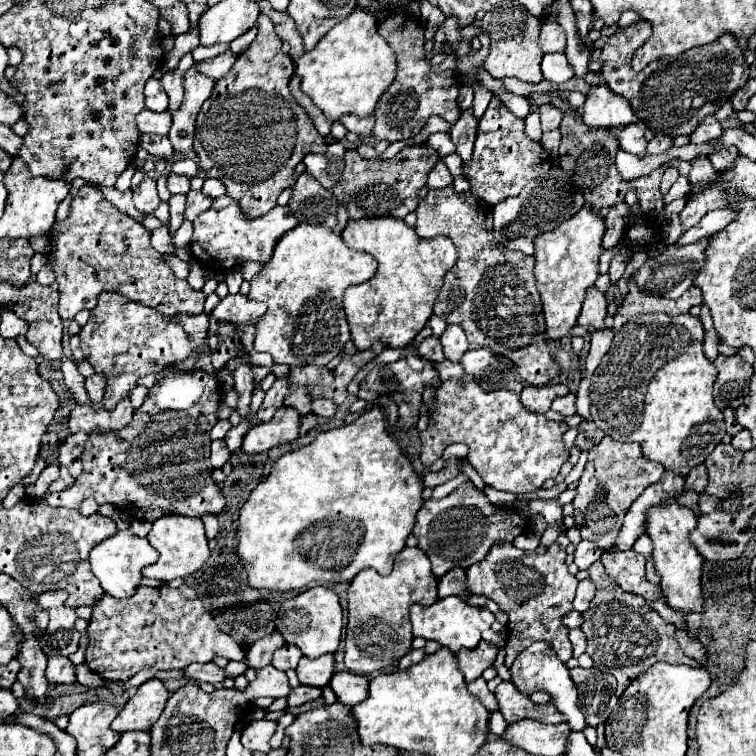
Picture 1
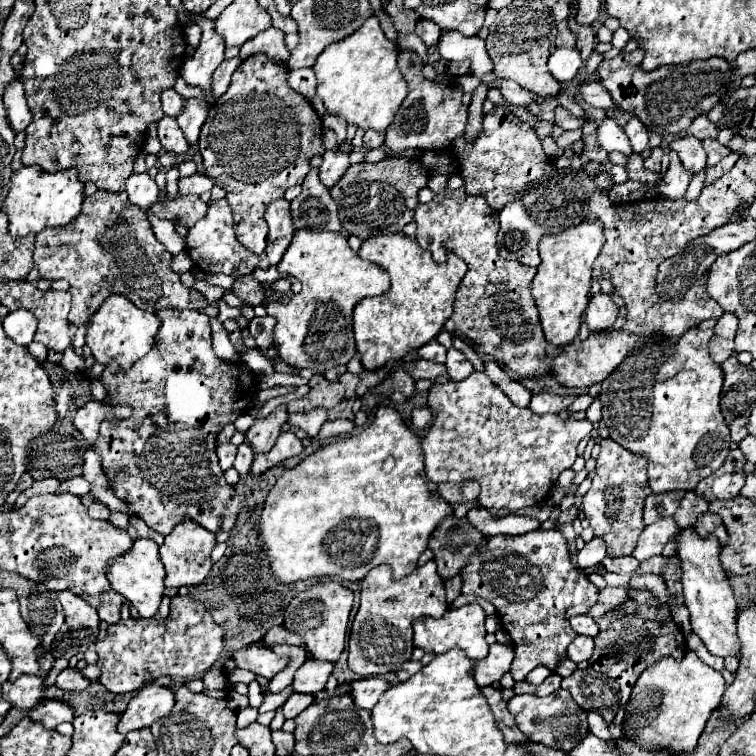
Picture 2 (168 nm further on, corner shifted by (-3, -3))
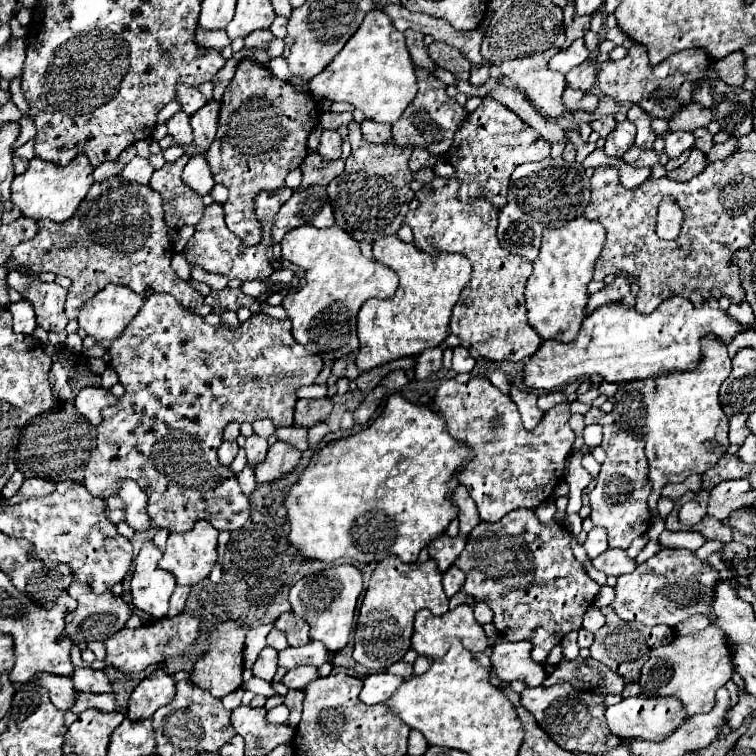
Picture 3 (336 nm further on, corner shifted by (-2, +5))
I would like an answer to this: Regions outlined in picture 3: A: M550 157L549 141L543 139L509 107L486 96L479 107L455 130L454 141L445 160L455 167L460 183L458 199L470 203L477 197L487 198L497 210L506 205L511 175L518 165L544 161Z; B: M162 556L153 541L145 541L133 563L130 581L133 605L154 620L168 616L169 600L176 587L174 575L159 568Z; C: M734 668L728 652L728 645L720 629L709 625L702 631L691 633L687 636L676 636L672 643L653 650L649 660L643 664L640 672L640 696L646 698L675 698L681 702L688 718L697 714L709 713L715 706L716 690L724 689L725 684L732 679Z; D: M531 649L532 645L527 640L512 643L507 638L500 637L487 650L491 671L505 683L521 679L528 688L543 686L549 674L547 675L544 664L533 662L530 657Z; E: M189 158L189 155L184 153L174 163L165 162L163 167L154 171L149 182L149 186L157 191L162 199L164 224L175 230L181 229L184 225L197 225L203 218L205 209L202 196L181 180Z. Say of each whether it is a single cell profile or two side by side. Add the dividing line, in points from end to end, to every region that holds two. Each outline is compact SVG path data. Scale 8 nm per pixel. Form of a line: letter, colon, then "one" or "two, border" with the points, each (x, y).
A: one
B: one
C: one
D: one
E: one

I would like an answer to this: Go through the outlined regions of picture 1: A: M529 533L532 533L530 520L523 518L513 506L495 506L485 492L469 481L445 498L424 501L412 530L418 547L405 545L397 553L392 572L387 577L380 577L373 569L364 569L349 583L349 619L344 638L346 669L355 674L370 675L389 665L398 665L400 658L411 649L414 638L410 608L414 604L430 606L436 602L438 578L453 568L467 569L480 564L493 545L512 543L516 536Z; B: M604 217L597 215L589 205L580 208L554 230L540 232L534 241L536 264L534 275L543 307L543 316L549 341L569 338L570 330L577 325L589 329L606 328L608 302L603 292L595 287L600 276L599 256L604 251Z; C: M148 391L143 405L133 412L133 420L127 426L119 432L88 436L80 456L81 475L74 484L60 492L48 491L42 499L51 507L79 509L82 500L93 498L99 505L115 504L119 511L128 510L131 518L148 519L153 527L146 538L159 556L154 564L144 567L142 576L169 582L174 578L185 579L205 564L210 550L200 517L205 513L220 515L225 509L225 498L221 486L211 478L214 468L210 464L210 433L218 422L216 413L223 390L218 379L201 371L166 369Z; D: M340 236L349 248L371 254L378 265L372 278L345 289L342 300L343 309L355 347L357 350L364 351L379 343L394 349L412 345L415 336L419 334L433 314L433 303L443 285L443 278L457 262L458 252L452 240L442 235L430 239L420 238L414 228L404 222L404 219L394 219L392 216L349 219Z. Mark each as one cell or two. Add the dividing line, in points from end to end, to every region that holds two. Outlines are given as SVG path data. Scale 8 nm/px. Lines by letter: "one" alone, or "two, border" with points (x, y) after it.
A: two, border (418, 546), (428, 558), (431, 572), (437, 578)
B: two, border (594, 286), (584, 295), (577, 316), (577, 323)
C: two, border (199, 517), (167, 512), (151, 522)
D: one

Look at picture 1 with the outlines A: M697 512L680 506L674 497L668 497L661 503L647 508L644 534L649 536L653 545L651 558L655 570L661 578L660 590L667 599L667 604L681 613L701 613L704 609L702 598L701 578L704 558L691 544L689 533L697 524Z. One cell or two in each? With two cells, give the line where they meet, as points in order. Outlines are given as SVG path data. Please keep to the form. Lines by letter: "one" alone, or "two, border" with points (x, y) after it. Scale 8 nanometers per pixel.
A: one

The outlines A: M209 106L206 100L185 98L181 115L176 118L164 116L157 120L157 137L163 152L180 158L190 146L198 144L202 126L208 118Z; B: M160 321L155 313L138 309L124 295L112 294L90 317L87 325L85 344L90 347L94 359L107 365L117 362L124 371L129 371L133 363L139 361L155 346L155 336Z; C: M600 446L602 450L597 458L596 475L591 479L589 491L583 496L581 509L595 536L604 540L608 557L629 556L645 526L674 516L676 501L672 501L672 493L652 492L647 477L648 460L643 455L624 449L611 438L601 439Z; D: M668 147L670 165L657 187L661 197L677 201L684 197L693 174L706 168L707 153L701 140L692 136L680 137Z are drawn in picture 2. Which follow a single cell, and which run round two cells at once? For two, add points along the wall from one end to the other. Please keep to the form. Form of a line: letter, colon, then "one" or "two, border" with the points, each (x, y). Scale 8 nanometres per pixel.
A: two, border (175, 118), (177, 125), (183, 132), (184, 138), (190, 145)
B: one
C: two, border (652, 493), (644, 500), (642, 520), (645, 525)
D: two, border (670, 150), (673, 150), (678, 155), (681, 163), (692, 174)

